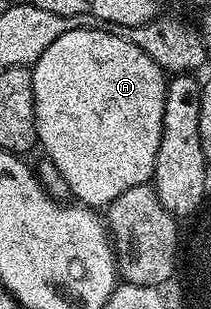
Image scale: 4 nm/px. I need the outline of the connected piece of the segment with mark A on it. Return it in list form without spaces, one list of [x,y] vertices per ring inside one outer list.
[[[101,26],[71,27],[63,35],[56,37],[56,41],[52,41],[52,45],[48,45],[48,49],[44,49],[42,56],[32,65],[32,93],[34,94],[34,108],[36,109],[36,133],[38,134],[40,147],[46,150],[43,151],[45,158],[50,159],[52,164],[59,169],[64,180],[68,181],[68,189],[71,196],[79,204],[102,209],[110,204],[113,199],[120,197],[120,193],[124,193],[141,183],[151,182],[154,174],[156,153],[160,149],[168,75],[167,72],[162,70],[160,65],[156,65],[156,61],[152,61],[152,57],[148,57],[148,53],[144,53],[144,49],[140,49],[125,34],[119,33],[114,29],[101,31],[98,27]]]

